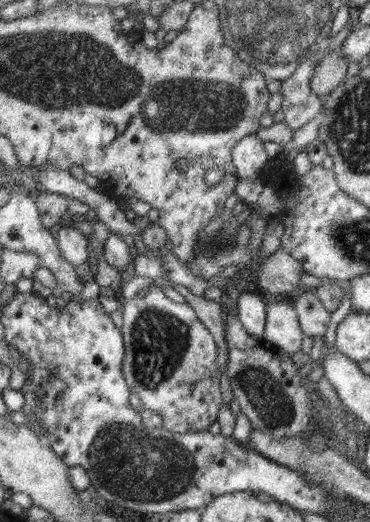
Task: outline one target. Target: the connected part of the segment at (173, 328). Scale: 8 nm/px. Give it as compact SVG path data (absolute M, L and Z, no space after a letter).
M152 284L147 290L123 301L123 326L120 331L125 342L123 379L131 392L136 392L144 409L161 417L163 428L171 432L205 432L217 422L221 411L221 370L217 365L217 346L211 332L187 303L171 300L160 287Z

